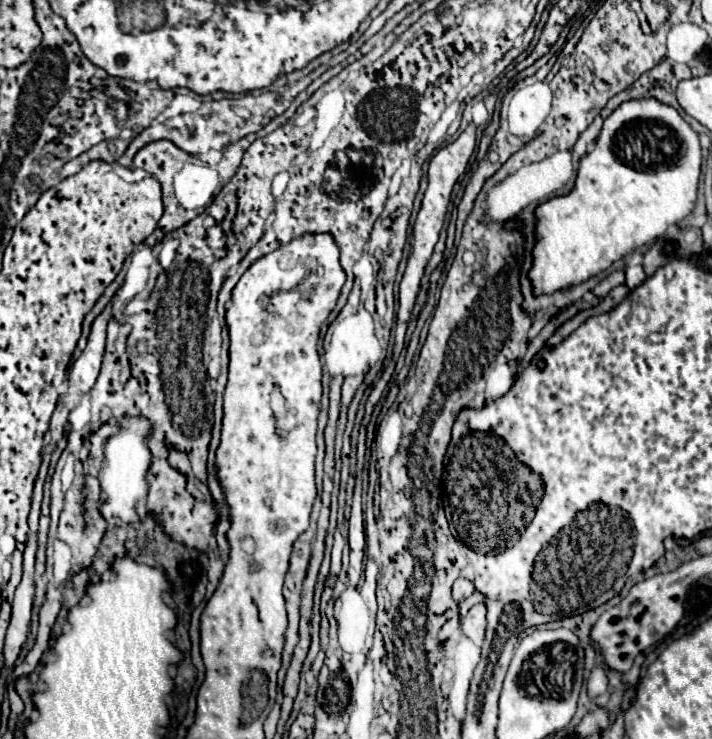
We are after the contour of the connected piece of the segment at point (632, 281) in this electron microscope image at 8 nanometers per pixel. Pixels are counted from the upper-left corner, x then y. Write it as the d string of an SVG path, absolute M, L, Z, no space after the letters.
M638 264L638 266L626 266L626 268L624 268L624 276L626 276L626 286L628 286L630 290L638 288L638 286L646 280L646 274L644 274L644 270L642 270L640 264Z

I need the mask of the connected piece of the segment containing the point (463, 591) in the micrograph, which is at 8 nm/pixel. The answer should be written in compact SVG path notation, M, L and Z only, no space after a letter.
M456 580L454 586L452 586L452 598L456 602L466 600L472 592L474 592L474 584L472 582L466 582L466 580Z

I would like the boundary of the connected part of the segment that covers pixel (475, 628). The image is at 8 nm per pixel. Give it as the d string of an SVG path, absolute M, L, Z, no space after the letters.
M476 604L470 608L466 618L462 620L462 632L476 644L480 646L484 640L484 628L486 628L486 606Z

